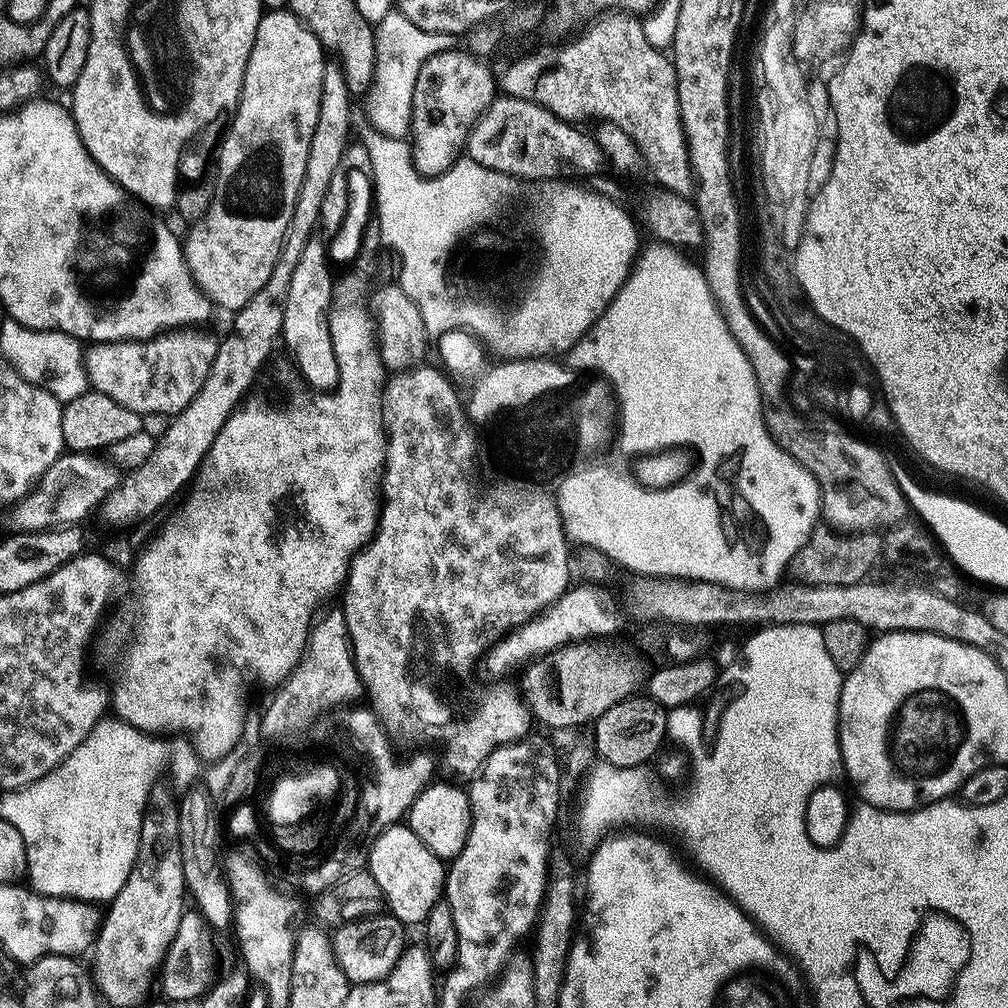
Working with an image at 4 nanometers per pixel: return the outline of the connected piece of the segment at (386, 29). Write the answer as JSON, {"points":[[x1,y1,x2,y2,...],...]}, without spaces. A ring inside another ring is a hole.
{"points":[[399,10,389,12,388,17,378,26,376,32,378,55,372,84,380,89,376,93,373,91,365,95,362,100,367,121,378,132,400,140,409,135,412,126,412,87,418,82,418,74,425,62,449,47,448,40,449,33,422,30,414,26,414,22,410,22,410,18,406,18]]}

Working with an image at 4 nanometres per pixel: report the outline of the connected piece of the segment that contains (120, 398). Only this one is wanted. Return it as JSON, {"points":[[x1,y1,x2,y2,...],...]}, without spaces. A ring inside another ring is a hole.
{"points":[[180,326,175,330,161,331,159,335,162,338,162,344,156,344,158,360,152,358,152,362,148,362,148,360,116,360,116,366,112,366,112,347,107,342,89,343,82,352,88,383,95,391,106,394,106,398,114,398,114,402,118,402,118,406,126,406,126,410,139,412,145,418,151,418,151,416,171,418,177,412,181,412,196,397,202,382,206,382,206,378,210,374,210,366,216,357,217,337,212,337,208,332,199,332,200,330,196,326]]}

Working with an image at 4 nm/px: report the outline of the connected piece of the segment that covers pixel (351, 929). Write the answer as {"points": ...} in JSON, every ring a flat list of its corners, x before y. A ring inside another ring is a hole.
{"points":[[377,914,361,916,358,920,349,920,341,925,341,928,331,937,331,942,337,961,349,981,357,985,374,984,377,980,385,980,392,973,405,950,405,924,397,916]]}

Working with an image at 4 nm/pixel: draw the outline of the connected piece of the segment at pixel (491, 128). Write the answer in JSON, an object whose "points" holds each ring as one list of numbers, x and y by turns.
{"points":[[505,94,504,97,502,96,503,95,493,101,491,107,489,107,487,111,480,116,480,119,472,126,468,133,466,141,466,156,467,159,472,160,474,163,478,164,479,167,500,171,502,174,519,178,521,181,525,182,525,180,556,180,559,176,568,176,564,178,576,178,572,176,592,176,599,170,600,167,603,166,603,164,606,164,606,157,604,155,604,151,600,149,599,143,597,143,595,139,590,140,586,133,579,132,579,130,576,129,579,127,577,127,575,123,566,120,559,120,559,118,557,118,554,114,550,114,550,110,546,110,540,104,536,104,531,98,520,100,511,94]]}

